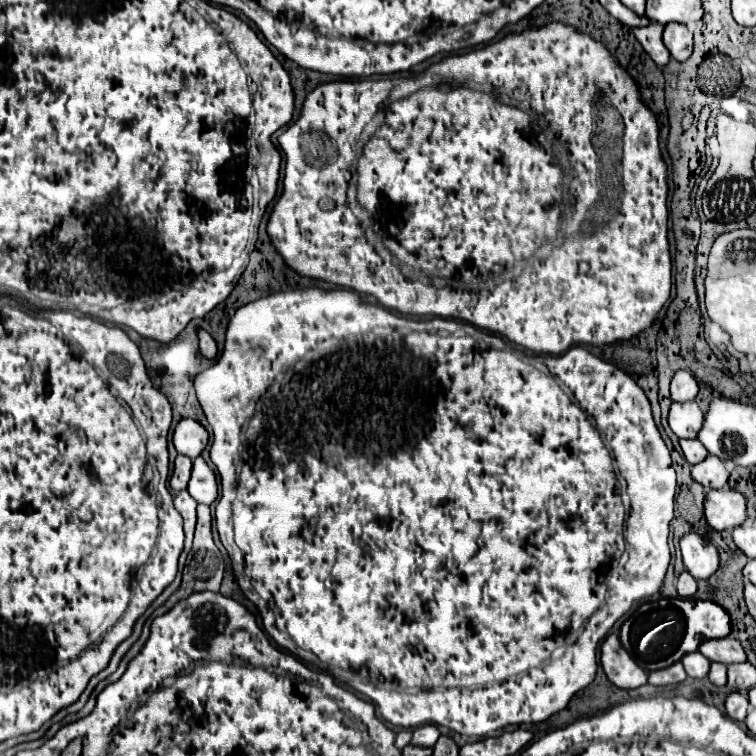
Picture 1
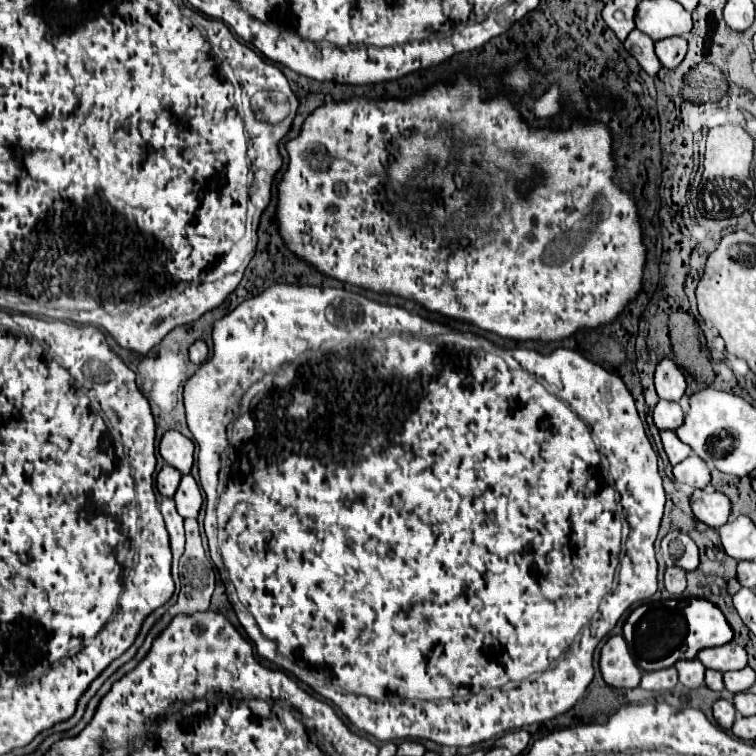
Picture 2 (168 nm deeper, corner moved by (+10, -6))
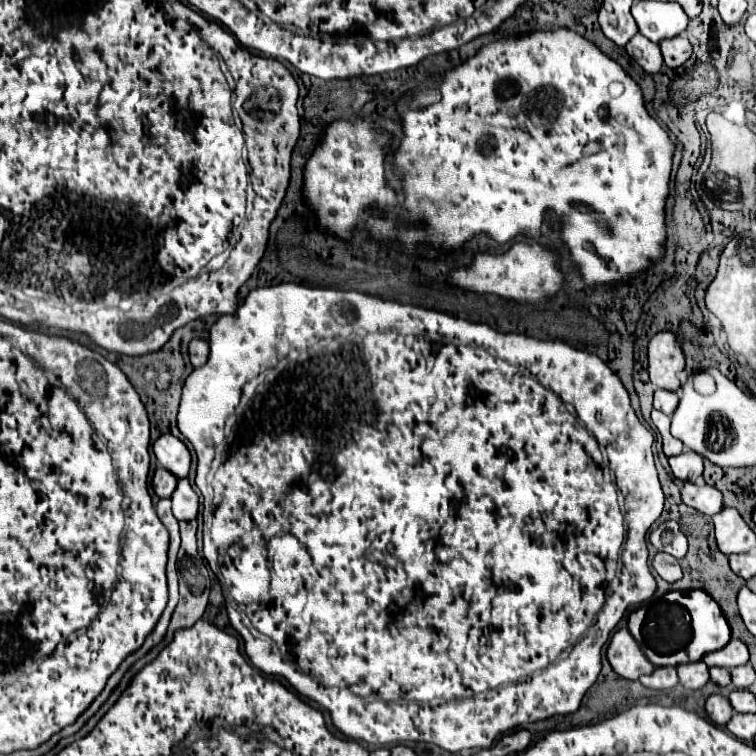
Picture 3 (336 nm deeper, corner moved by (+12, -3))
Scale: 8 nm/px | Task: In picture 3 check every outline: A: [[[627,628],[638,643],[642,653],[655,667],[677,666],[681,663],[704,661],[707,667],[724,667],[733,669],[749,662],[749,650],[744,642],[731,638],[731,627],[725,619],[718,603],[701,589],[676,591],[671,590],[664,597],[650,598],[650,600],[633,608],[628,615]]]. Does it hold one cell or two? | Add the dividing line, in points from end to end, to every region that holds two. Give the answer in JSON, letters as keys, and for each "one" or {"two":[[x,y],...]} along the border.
{"A":{"two":[[731,639],[717,650],[706,653],[701,660]]}}

